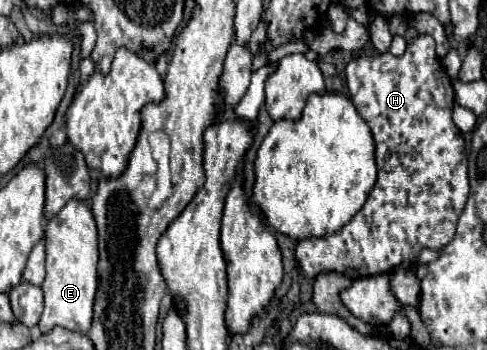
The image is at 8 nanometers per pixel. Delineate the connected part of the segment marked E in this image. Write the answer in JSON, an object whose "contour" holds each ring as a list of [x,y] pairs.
{"contour":[[[70,200],[46,226],[44,232],[44,242],[46,242],[46,280],[42,284],[44,290],[44,312],[38,322],[42,332],[50,332],[54,326],[74,330],[80,334],[86,334],[92,322],[92,304],[94,304],[94,294],[98,288],[96,280],[96,264],[98,264],[98,232],[96,232],[96,222],[92,216],[92,210],[86,206],[82,200]]]}

